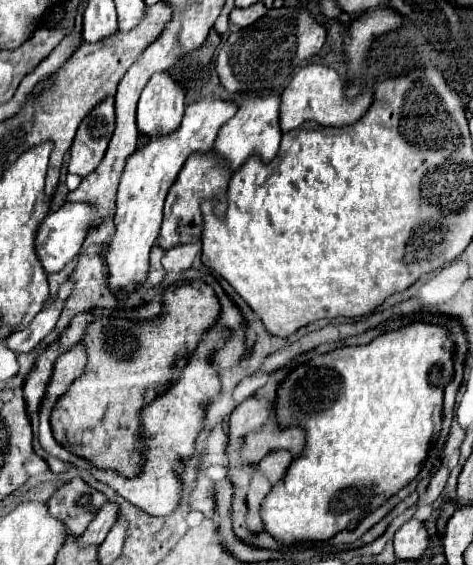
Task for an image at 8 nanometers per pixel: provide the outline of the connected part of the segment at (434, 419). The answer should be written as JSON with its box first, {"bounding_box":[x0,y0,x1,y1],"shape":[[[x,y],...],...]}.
{"bounding_box":[260,323,452,545],"shape":[[[412,323],[380,335],[368,345],[340,347],[294,367],[276,391],[276,417],[280,427],[302,427],[306,445],[302,455],[290,463],[286,477],[270,489],[260,505],[264,531],[284,545],[326,541],[366,513],[366,485],[368,513],[408,485],[420,473],[430,443],[440,435],[444,387],[452,375],[446,329],[428,323]]]}

